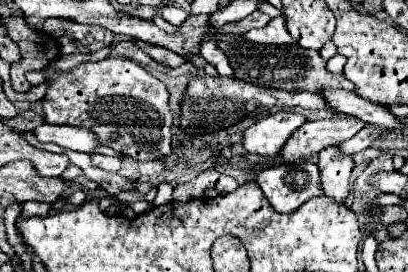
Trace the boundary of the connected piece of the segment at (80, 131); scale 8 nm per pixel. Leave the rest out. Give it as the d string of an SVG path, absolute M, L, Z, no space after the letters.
M42 124L34 130L36 138L40 142L54 142L66 150L76 150L76 152L88 152L92 154L98 146L102 146L96 138L86 128L80 126L56 126L56 124Z

